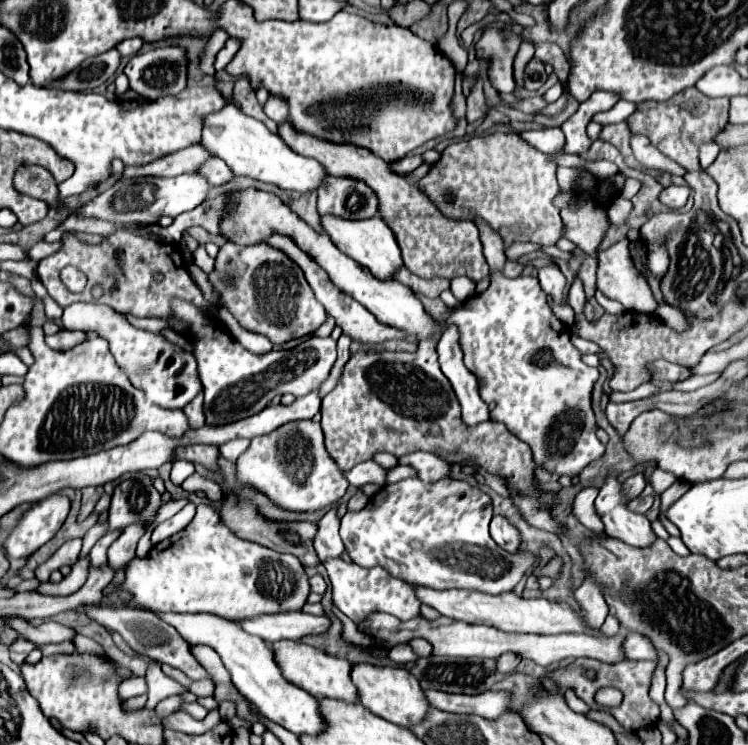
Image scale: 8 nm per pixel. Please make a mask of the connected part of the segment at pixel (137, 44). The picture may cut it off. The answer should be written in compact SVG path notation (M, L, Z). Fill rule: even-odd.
M135 37L135 39L125 39L125 41L117 43L117 49L119 49L121 57L131 57L131 55L139 53L141 45L143 45L143 41L139 37Z

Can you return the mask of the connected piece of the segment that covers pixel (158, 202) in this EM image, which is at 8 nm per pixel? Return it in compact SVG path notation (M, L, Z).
M177 175L177 177L129 177L123 179L119 183L115 183L113 187L109 187L107 191L103 191L101 195L97 195L93 201L89 201L87 205L83 205L79 209L81 215L85 217L99 217L103 221L119 221L119 223L157 223L159 217L163 215L171 215L177 217L183 211L195 209L197 205L201 205L205 201L205 197L211 191L211 183L207 181L207 177L203 175Z

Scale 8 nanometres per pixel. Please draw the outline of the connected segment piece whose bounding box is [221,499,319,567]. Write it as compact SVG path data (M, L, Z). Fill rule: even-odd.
M229 499L229 503L221 509L221 519L225 521L225 525L229 529L233 529L241 539L249 539L253 543L259 543L263 547L269 547L277 553L291 553L295 555L303 565L309 567L317 567L319 565L319 557L313 549L313 537L317 535L317 525L313 523L267 523L265 519L261 519L253 505L237 505L235 499Z

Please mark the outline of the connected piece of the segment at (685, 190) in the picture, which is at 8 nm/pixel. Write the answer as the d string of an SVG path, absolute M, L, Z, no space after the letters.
M669 185L667 189L661 191L659 199L661 199L667 207L677 209L677 207L683 207L683 205L687 203L689 193L691 193L691 189L689 189L687 185L683 185L683 187L679 187L679 185Z

